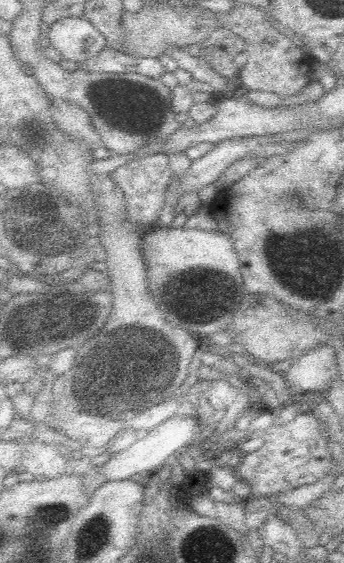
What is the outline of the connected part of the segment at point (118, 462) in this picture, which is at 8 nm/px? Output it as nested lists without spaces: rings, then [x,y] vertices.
[[[168,413],[168,417],[162,421],[162,423],[154,423],[154,427],[152,427],[152,431],[145,435],[144,443],[140,445],[140,449],[138,449],[138,445],[134,445],[134,447],[130,447],[126,453],[118,453],[116,457],[112,457],[110,459],[110,463],[108,465],[104,465],[104,475],[106,475],[106,479],[108,481],[114,481],[114,479],[128,479],[128,477],[132,477],[132,475],[140,475],[140,473],[144,473],[144,467],[150,471],[150,469],[154,469],[154,471],[158,471],[162,465],[164,465],[164,461],[172,455],[172,453],[176,453],[178,449],[182,449],[184,445],[188,445],[190,441],[192,441],[192,437],[194,437],[194,433],[196,433],[196,421],[194,419],[188,419],[188,417],[174,417],[174,413],[170,415]]]

